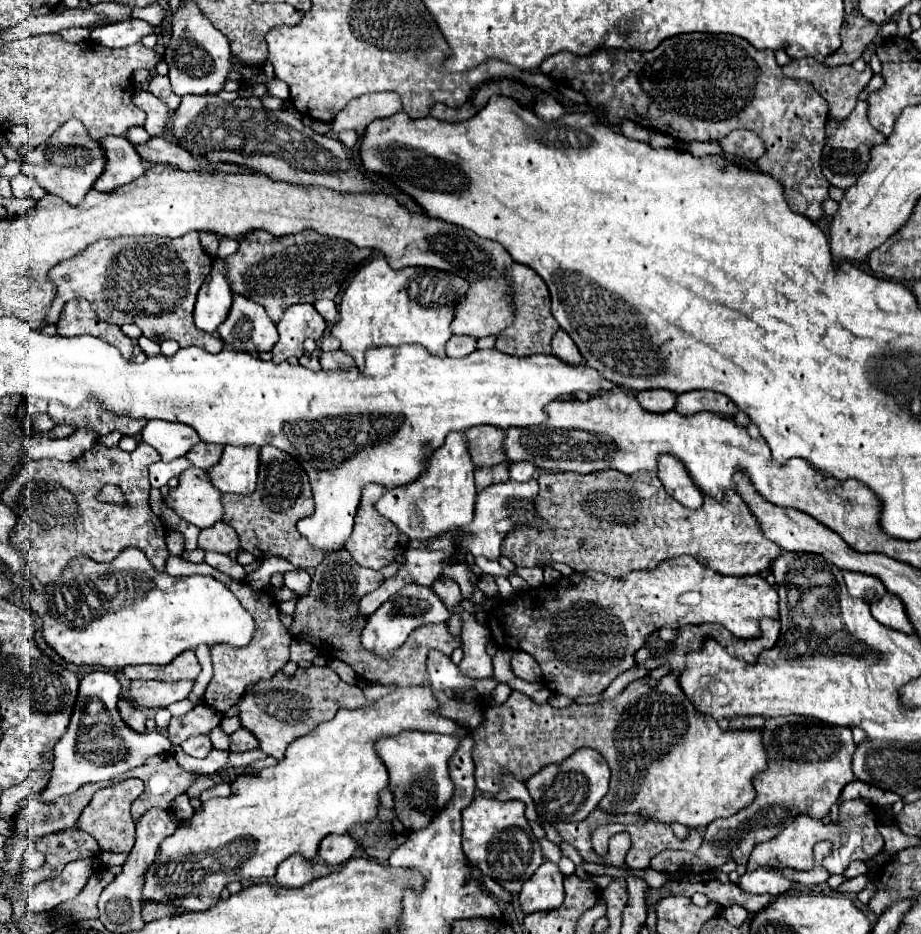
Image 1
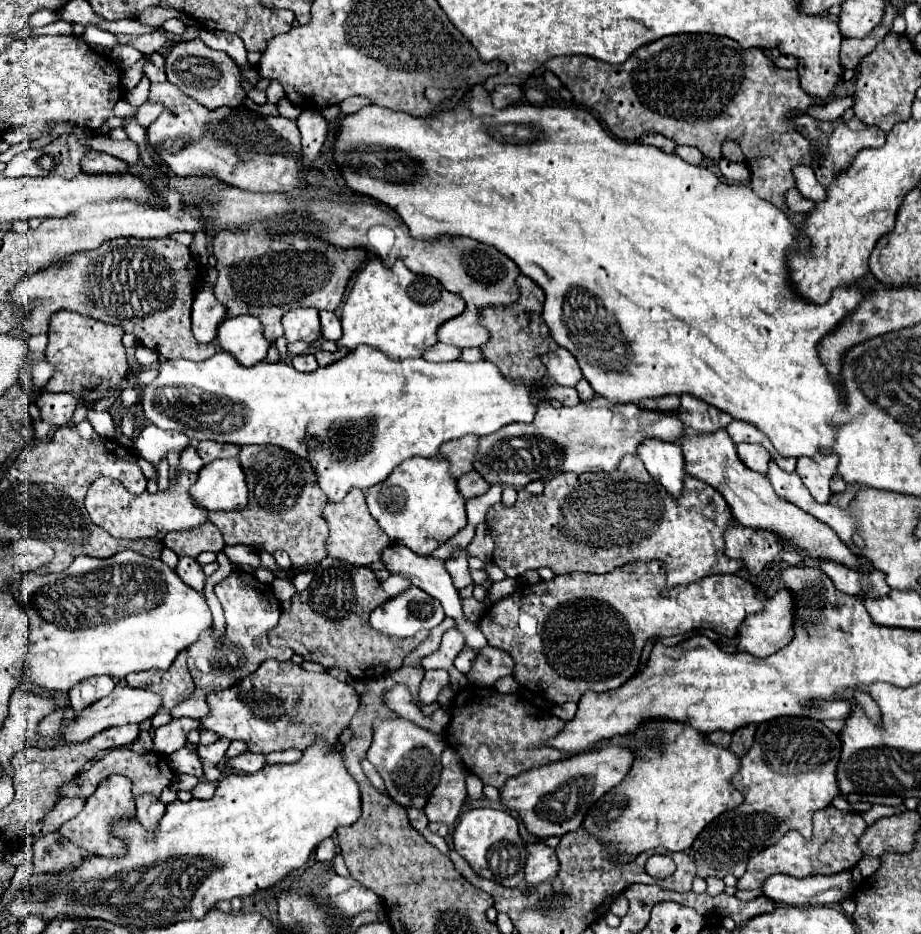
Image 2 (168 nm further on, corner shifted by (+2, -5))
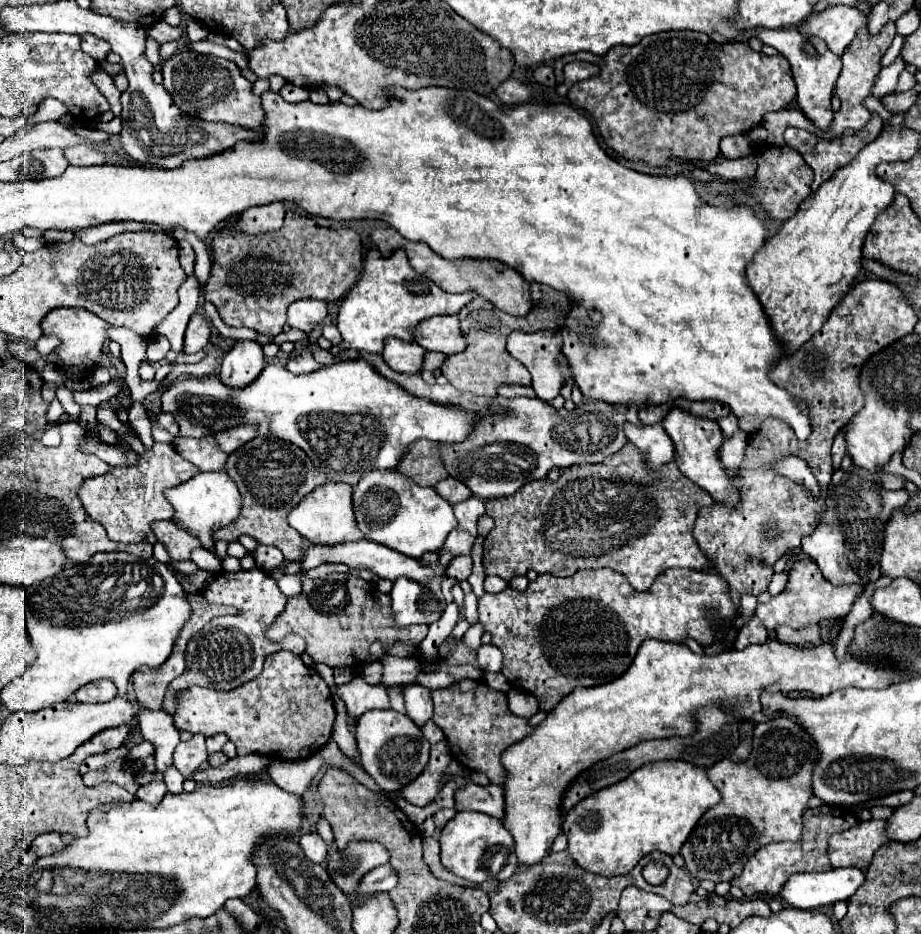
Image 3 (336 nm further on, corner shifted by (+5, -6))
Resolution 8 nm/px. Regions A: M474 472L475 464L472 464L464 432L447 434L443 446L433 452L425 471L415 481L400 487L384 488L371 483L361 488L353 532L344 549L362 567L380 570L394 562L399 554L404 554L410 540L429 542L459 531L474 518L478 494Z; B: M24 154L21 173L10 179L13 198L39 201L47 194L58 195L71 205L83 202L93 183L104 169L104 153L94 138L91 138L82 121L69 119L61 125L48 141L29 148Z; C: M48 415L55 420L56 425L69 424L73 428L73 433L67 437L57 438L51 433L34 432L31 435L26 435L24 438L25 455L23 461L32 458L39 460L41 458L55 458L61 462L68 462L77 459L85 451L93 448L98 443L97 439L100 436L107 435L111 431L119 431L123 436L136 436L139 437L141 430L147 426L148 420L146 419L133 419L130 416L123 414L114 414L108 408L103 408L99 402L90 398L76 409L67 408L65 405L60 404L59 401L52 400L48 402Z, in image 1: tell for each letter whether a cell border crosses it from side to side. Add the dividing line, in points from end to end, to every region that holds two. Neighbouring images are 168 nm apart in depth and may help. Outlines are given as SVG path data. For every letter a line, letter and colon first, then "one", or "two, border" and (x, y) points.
A: two, border (386, 488), (373, 504), (374, 508), (409, 540)
B: two, border (21, 173), (30, 176), (48, 193)
C: two, border (73, 430), (79, 427), (89, 427), (99, 436)

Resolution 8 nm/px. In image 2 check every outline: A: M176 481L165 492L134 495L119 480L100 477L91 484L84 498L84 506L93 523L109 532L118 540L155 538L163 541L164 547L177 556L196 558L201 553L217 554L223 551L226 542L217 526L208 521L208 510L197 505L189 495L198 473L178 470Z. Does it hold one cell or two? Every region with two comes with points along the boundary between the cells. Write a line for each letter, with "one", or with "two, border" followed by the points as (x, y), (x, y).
A: two, border (208, 521), (194, 528), (171, 530), (162, 539)

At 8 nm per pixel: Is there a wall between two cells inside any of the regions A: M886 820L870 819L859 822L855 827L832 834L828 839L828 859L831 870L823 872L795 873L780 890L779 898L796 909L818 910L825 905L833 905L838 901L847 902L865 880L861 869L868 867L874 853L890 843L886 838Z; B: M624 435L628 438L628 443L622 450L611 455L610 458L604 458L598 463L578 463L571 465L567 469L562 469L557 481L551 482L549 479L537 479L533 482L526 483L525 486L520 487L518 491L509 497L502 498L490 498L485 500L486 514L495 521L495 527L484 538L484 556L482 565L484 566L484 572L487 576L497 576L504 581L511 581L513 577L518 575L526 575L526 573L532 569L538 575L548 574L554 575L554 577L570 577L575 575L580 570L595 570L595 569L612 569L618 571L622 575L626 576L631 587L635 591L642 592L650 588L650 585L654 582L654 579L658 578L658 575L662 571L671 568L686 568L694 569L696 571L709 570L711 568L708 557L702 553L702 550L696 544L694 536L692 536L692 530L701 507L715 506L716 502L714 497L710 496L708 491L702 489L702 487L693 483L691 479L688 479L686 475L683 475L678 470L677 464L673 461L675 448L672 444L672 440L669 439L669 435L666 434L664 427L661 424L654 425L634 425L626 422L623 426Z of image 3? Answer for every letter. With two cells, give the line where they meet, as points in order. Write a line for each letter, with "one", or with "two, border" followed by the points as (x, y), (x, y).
A: two, border (860, 869), (856, 866), (846, 866), (831, 870)
B: two, border (628, 442), (631, 442), (641, 452), (644, 464), (650, 469), (656, 469), (672, 460)

